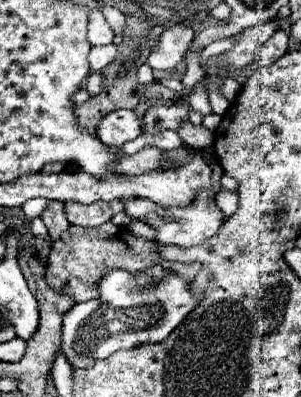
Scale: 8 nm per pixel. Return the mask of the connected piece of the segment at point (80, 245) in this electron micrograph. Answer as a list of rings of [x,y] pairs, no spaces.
[[[106,222],[98,228],[70,226],[58,242],[50,244],[46,282],[54,290],[62,290],[64,294],[70,294],[76,302],[86,302],[90,298],[98,298],[96,284],[102,280],[102,274],[106,274],[106,270],[120,268],[120,270],[128,270],[130,274],[140,274],[146,272],[150,266],[162,266],[164,270],[176,272],[186,282],[192,282],[200,270],[198,262],[184,264],[184,262],[164,260],[152,240],[132,234],[126,226],[116,226],[112,222]]]

